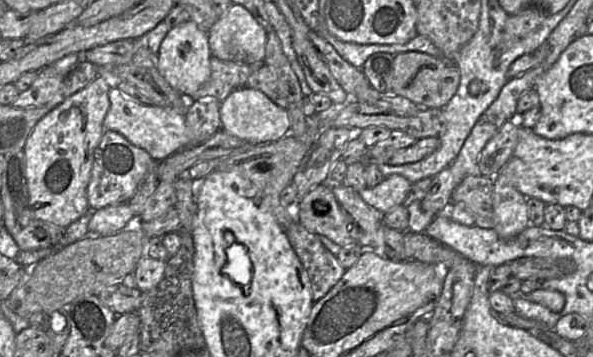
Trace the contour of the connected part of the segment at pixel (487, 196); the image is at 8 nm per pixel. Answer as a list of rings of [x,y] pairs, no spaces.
[[[480,174],[468,175],[453,190],[451,202],[463,202],[473,214],[475,225],[478,227],[494,229],[493,191],[494,177],[486,177]]]

